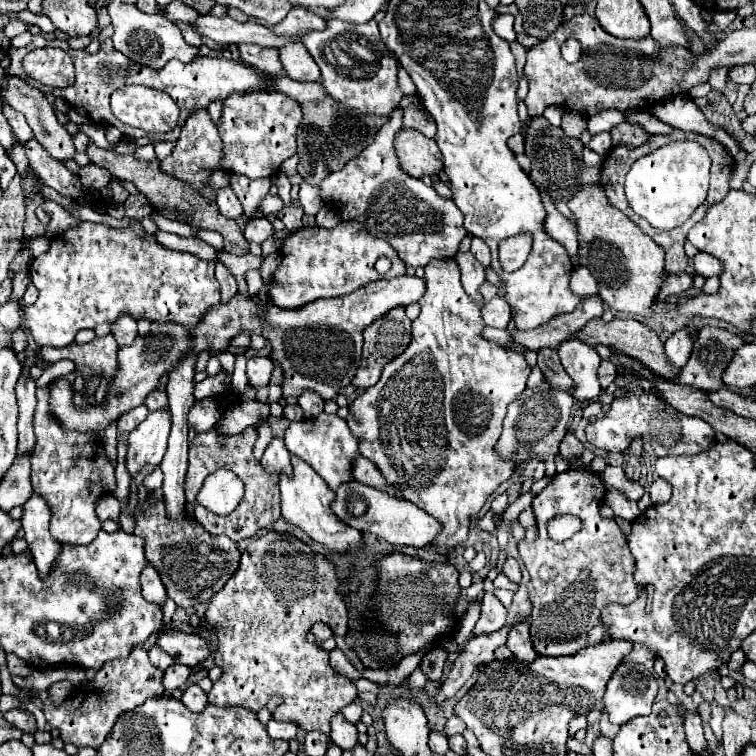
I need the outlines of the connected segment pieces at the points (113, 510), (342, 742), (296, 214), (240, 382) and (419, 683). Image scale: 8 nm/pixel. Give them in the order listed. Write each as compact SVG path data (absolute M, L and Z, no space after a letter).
M104 495L98 500L95 507L95 512L101 522L107 518L119 522L120 503L112 495Z
M341 712L333 714L331 718L331 740L341 750L353 750L353 746L357 744L357 728L347 722Z
M291 204L291 206L287 206L287 208L281 210L279 218L283 220L283 224L285 224L285 228L287 228L289 232L295 232L295 230L299 230L299 228L303 226L303 224L301 224L303 208L295 208L295 206Z
M238 354L236 356L231 386L236 388L235 390L239 393L248 385L247 375L245 373L246 362L247 360L243 354Z
M417 666L417 668L415 668L415 672L411 674L411 678L407 678L407 686L409 686L409 690L423 688L423 686L425 686L425 682L427 682L427 676L425 676L425 672L423 672L423 668L421 668L421 666Z

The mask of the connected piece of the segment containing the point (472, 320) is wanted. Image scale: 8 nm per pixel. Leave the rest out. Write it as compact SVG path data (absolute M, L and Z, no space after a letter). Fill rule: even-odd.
M431 260L425 266L427 290L419 300L421 314L413 322L409 348L383 368L375 386L353 400L347 418L351 432L359 440L361 454L375 462L387 482L401 490L405 500L427 510L443 524L443 532L433 542L441 548L459 546L467 540L471 516L477 516L497 486L513 474L515 458L499 456L493 446L501 436L507 404L525 390L531 372L523 354L507 352L481 336L485 328L481 306L467 298L459 276L457 262L453 260Z

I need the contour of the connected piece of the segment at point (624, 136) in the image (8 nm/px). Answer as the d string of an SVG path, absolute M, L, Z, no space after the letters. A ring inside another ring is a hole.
M623 122L623 124L617 124L611 128L611 138L613 138L613 146L625 144L629 148L637 148L643 142L647 142L649 134L641 126L633 126L633 124Z

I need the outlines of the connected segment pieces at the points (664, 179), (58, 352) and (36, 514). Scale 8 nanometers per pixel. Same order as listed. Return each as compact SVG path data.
M691 140L669 142L649 156L639 158L627 174L625 194L631 208L659 230L677 228L691 216L691 210L701 206L707 198L707 174L711 158L707 150Z
M109 334L105 338L94 338L86 344L76 344L65 348L41 348L41 358L45 362L58 362L60 360L71 360L75 362L77 372L87 380L93 376L101 375L102 381L95 390L95 401L102 403L107 386L113 380L117 372L117 352L119 346L115 338Z
M33 494L23 508L25 508L25 514L21 522L23 522L25 540L29 544L29 552L37 566L37 572L45 580L47 574L53 570L55 560L61 550L61 544L55 542L49 534L49 518L51 518L49 512L51 510L39 494Z

